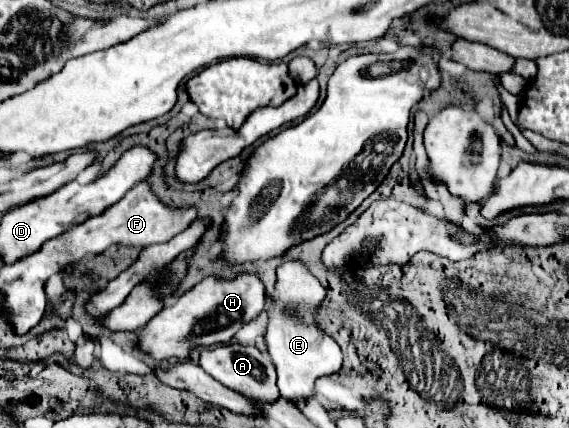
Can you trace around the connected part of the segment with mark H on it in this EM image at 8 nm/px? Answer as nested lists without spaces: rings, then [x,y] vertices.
[[[237,274],[235,278],[209,276],[191,290],[183,292],[175,302],[167,304],[139,334],[139,348],[155,360],[171,356],[185,358],[195,346],[217,346],[229,342],[243,324],[253,320],[265,306],[263,282],[253,274]]]

